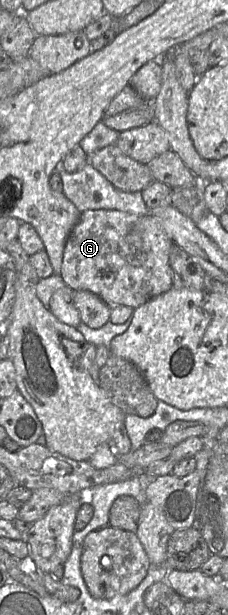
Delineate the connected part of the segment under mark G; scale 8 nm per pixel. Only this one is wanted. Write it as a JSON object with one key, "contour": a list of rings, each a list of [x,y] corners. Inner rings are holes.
{"contour":[[[87,210],[67,238],[60,276],[72,290],[86,290],[99,296],[108,305],[125,305],[133,309],[173,287],[169,253],[173,241],[160,222],[150,213],[134,215],[118,210]]]}

